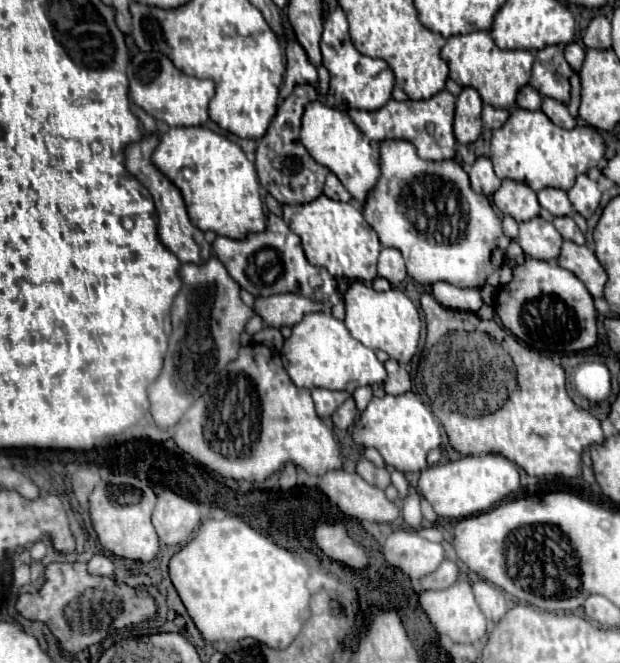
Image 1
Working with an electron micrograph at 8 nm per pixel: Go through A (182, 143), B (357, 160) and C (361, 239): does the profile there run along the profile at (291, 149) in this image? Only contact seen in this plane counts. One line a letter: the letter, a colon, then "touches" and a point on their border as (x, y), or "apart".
A: touches (257, 176)
B: touches (303, 144)
C: touches (303, 203)

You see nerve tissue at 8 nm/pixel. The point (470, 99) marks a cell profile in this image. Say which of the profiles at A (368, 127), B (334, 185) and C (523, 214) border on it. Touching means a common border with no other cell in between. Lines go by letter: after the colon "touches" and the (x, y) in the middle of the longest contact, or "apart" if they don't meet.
A: touches (452, 122)
B: apart
C: apart

